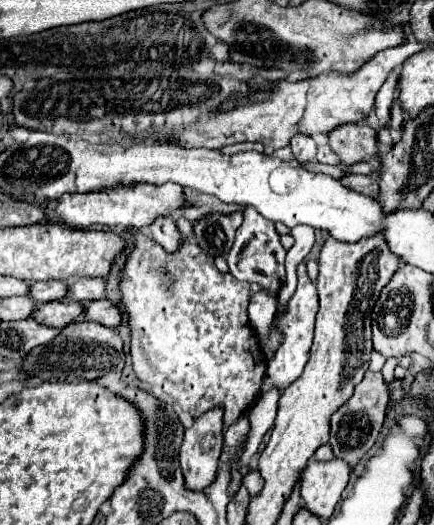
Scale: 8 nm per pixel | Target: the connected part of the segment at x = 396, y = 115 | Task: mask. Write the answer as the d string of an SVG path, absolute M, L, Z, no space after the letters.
M394 100L392 110L390 110L390 126L396 128L396 130L400 130L400 128L402 128L402 122L404 122L404 116L402 116L400 110L402 110L402 108L400 108L400 102Z

